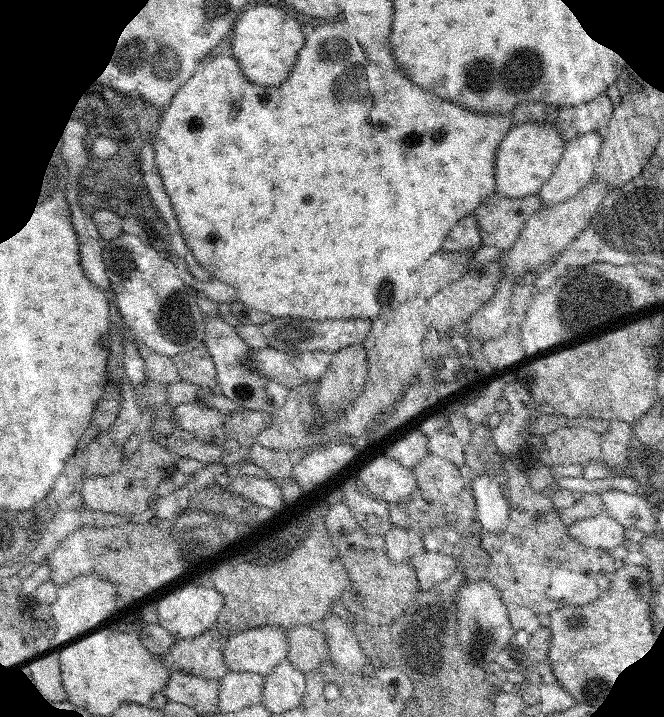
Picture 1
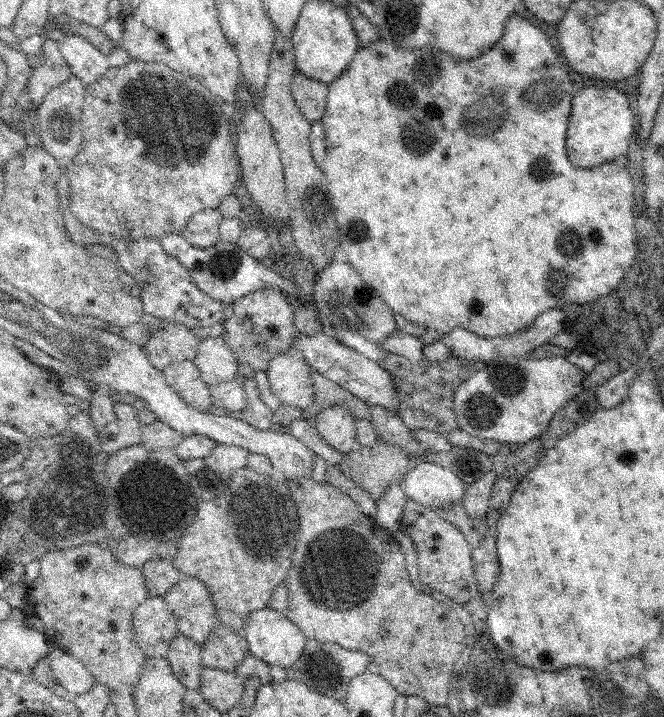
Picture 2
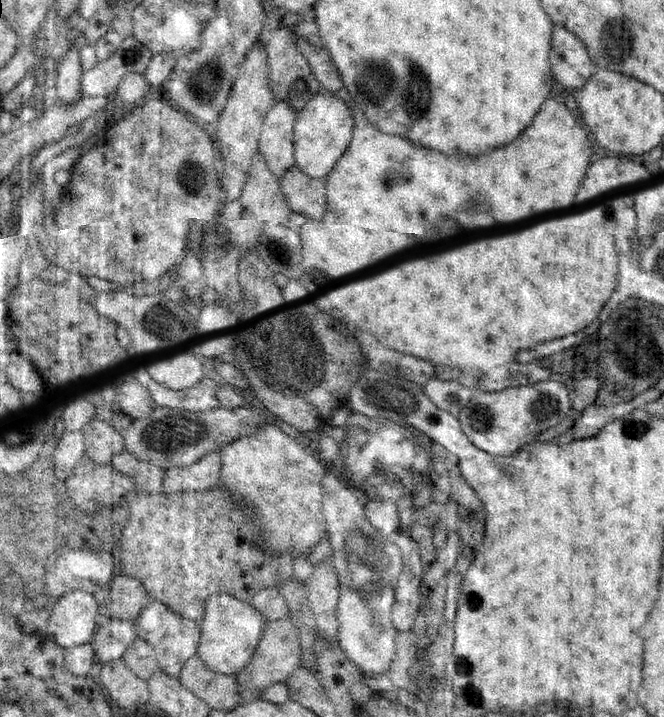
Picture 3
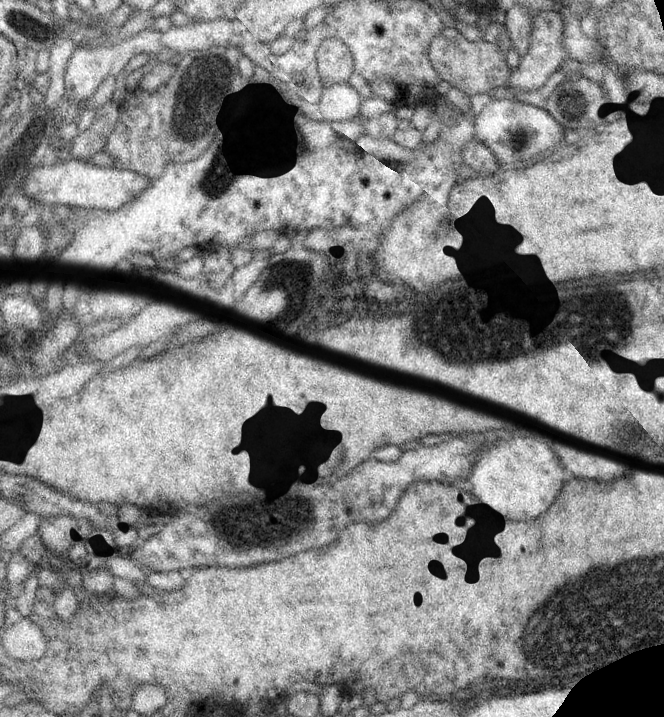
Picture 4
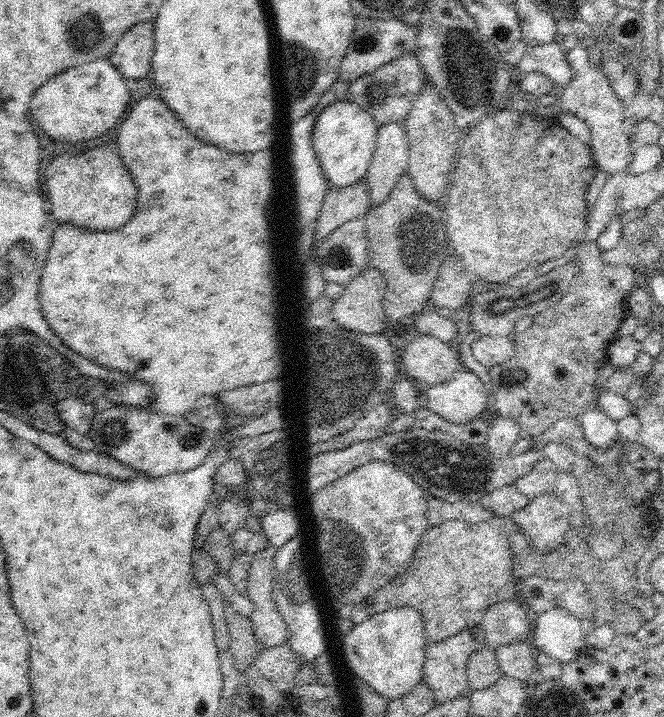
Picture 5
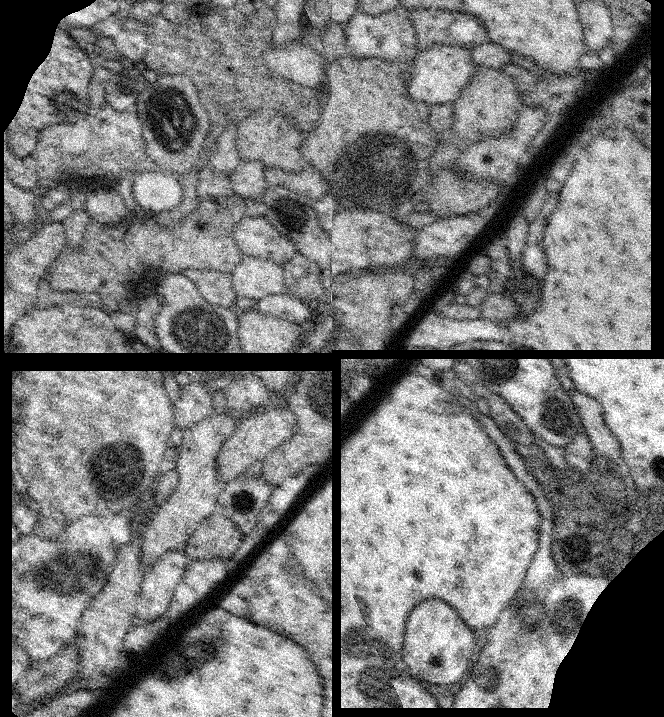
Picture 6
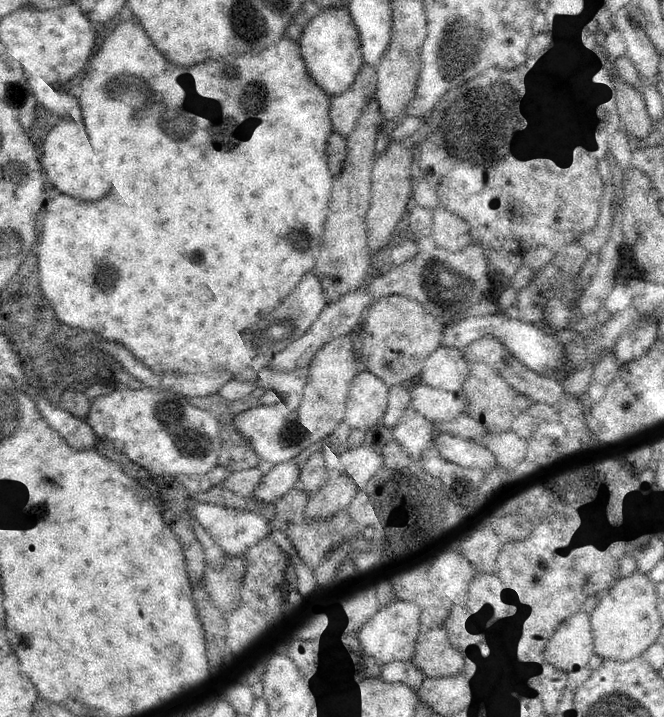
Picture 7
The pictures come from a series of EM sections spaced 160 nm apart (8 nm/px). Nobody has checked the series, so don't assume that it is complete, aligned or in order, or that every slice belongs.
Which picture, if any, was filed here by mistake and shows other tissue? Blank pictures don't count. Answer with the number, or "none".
4

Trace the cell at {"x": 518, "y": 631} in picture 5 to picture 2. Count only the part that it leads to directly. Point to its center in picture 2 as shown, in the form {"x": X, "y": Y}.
{"x": 158, "y": 576}

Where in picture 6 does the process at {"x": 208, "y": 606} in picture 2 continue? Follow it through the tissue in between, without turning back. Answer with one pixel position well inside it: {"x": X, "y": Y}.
{"x": 389, "y": 36}

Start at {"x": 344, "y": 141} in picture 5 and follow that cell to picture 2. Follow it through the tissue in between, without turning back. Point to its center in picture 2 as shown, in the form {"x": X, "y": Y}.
{"x": 323, "y": 44}

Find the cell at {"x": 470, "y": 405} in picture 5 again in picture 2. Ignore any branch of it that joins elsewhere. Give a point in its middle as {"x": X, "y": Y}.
{"x": 214, "y": 364}

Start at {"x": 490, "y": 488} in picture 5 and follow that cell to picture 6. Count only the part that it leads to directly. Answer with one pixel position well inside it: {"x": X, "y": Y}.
{"x": 293, "y": 217}

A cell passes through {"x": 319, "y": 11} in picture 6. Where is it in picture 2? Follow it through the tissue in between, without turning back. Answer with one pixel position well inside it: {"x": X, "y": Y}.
{"x": 86, "y": 599}

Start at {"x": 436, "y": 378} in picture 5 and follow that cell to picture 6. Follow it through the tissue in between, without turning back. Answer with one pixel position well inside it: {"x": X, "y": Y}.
{"x": 265, "y": 339}

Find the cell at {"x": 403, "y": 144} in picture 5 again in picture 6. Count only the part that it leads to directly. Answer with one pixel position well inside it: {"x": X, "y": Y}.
{"x": 153, "y": 597}

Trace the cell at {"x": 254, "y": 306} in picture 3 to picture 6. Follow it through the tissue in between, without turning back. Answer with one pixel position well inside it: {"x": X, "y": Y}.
{"x": 256, "y": 434}

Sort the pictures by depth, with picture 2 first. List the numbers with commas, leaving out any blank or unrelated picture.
2, 7, 1, 6, 3, 5

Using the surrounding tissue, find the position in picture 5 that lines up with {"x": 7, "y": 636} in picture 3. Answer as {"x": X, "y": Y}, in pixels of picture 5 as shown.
{"x": 628, "y": 652}

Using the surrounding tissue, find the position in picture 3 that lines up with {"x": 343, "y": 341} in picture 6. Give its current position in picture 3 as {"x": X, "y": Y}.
{"x": 316, "y": 357}

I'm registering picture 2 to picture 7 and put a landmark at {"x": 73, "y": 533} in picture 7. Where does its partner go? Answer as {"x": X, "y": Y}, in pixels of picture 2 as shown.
{"x": 607, "y": 509}

